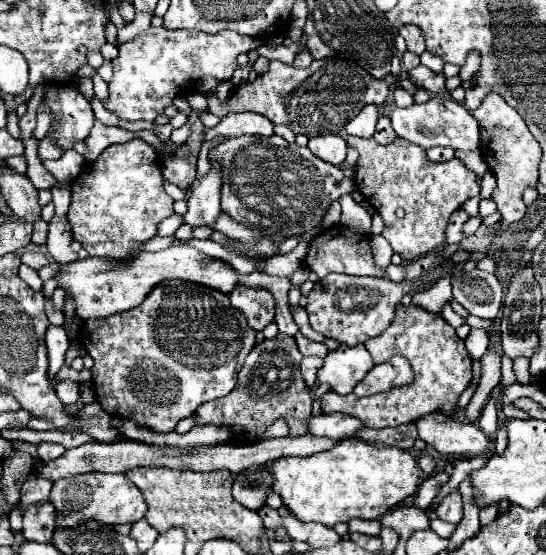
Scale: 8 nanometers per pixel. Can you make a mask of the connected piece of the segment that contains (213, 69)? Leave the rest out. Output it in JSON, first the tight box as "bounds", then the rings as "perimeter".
{"bounds":[104,27,262,122],"perimeter":[[[152,27],[148,33],[118,47],[120,53],[112,61],[114,77],[108,83],[110,97],[104,101],[104,105],[121,120],[153,122],[176,95],[204,75],[212,75],[218,81],[228,81],[238,67],[236,57],[256,49],[258,45],[262,45],[262,39],[244,37],[228,29],[208,35],[202,31],[168,31],[164,27]]]}

